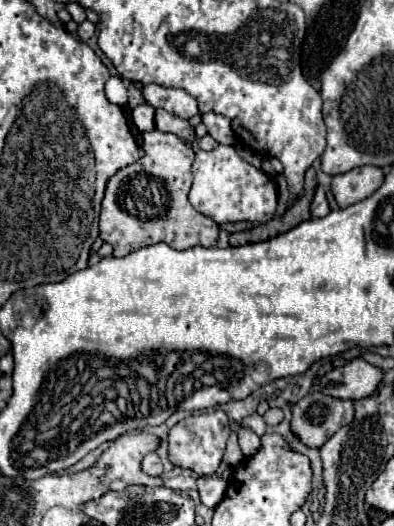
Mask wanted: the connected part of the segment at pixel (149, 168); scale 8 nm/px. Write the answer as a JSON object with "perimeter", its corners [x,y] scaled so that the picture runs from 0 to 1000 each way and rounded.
{"perimeter":[[[404,247],[363,255],[363,281],[363,300],[287,331],[266,357],[251,407],[251,445],[287,468],[287,487],[317,487],[348,471],[404,460],[419,460],[444,475],[546,468],[556,456],[556,426],[500,403],[475,380],[490,342],[490,281],[464,274],[444,255]]]}

